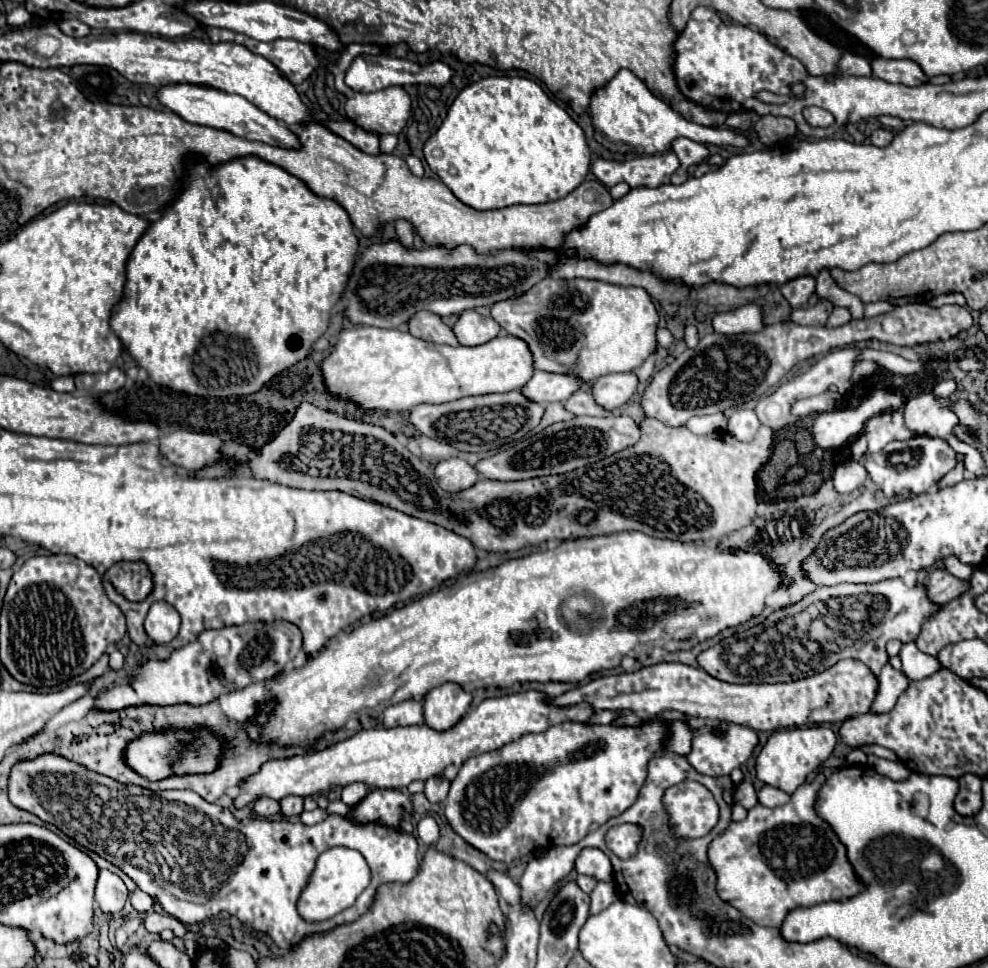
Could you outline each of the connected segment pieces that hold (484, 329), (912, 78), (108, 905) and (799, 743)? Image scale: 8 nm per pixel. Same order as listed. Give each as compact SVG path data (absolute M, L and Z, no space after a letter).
M465 311L457 319L453 331L461 345L477 347L477 345L483 345L483 343L489 343L491 339L495 339L499 335L501 327L491 317L483 317L477 311Z
M875 57L871 61L873 75L889 81L889 83L901 83L901 85L921 85L929 83L929 77L923 73L923 69L911 61L911 59L885 59L885 57Z
M99 869L99 879L97 879L97 887L95 887L95 901L99 903L99 907L105 913L121 911L127 901L127 895L129 895L129 891L119 875L115 875L107 869Z
M827 727L775 731L757 757L757 779L771 787L783 789L785 793L793 793L799 785L803 785L805 777L833 753L835 745L837 735Z

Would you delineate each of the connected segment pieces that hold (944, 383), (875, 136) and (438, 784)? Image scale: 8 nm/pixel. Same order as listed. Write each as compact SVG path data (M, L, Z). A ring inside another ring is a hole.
M946 378L936 384L933 389L935 396L937 397L946 397L950 398L950 396L956 390L956 383L951 378Z
M877 129L869 135L869 141L875 145L875 147L885 147L885 145L891 145L893 141L893 133L889 129Z
M437 775L437 777L431 777L425 781L425 795L431 803L441 803L447 799L447 793L449 793L449 785L451 781L445 779L443 775Z

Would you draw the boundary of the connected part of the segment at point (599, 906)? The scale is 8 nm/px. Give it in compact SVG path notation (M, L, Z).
M597 883L597 887L591 893L591 907L589 907L589 915L593 913L601 913L603 909L607 909L613 901L619 899L619 893L615 889L613 883Z

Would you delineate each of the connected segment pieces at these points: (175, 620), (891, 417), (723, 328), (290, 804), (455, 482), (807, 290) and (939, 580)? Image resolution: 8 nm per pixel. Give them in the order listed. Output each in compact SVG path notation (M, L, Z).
M157 601L151 605L145 617L145 633L153 645L169 645L177 637L181 625L181 615L169 603Z
M897 407L871 417L865 423L863 435L867 437L867 454L871 455L881 451L893 439L909 439L911 431L905 429L903 411L901 407Z
M749 303L749 305L743 305L739 309L735 309L735 311L713 315L711 325L717 333L723 333L723 335L759 333L761 329L765 329L763 309L755 303Z
M283 797L279 801L279 805L281 805L281 815L289 817L289 819L301 815L301 811L303 811L303 799L301 797Z
M453 457L437 463L435 479L447 493L457 493L477 483L477 471L467 461Z
M813 277L793 279L785 285L781 285L781 293L789 301L791 307L795 307L795 309L805 307L809 303L809 297L815 293L815 279Z
M933 569L929 571L927 581L923 583L929 601L933 601L933 605L945 605L953 599L957 599L961 593L965 593L969 589L969 583L959 581L955 577L951 577L945 569Z

